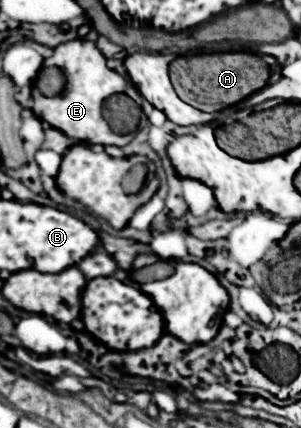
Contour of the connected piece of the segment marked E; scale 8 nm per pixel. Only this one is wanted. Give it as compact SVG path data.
M70 40L64 44L58 44L54 48L54 54L44 60L44 66L58 66L64 70L68 78L68 86L64 94L58 94L54 98L42 96L37 88L32 90L32 112L48 122L52 128L60 130L68 138L90 142L90 144L100 144L100 146L126 146L130 138L122 138L120 134L114 134L106 120L102 118L102 102L112 96L112 94L130 94L134 100L144 100L138 90L132 86L130 80L120 76L118 72L110 70L106 66L106 58L102 52L96 48L94 42L90 40Z

